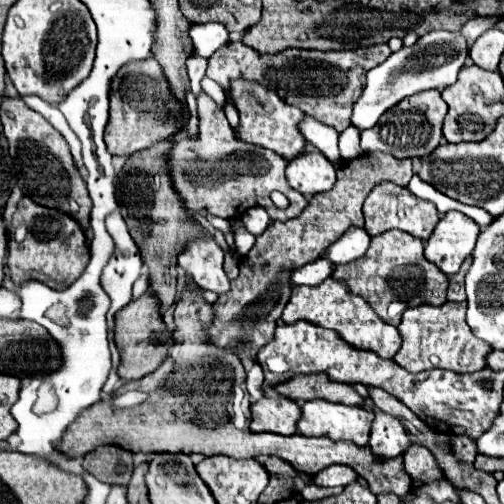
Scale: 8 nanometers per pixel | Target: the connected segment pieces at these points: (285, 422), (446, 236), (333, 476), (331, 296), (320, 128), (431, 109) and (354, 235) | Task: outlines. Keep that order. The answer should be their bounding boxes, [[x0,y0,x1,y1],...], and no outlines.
[[251,396,301,436],[425,212,479,276],[313,464,357,488],[281,278,401,358],[299,114,341,164],[361,90,447,158],[325,228,371,264]]

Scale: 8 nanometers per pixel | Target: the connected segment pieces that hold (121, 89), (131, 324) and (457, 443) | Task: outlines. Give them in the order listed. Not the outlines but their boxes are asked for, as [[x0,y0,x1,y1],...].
[[105,60,189,156],[115,294,171,380],[453,436,475,462]]

